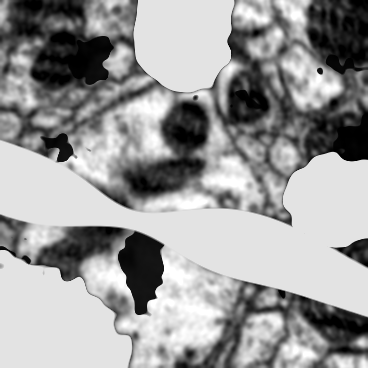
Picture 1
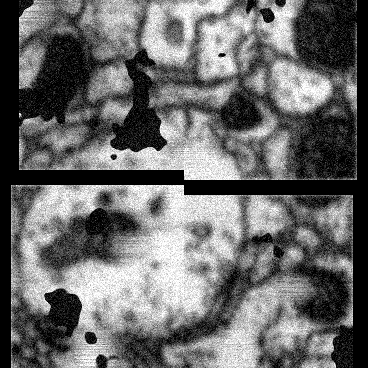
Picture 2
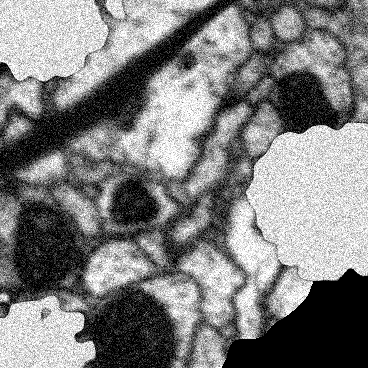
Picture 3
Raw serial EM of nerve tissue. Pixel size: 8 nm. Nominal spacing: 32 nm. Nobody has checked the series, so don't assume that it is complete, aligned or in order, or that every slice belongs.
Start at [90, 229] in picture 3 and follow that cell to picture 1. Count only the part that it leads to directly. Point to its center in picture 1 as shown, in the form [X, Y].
[284, 158]

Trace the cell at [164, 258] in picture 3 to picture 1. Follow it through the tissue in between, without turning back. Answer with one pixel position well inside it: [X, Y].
[271, 71]

